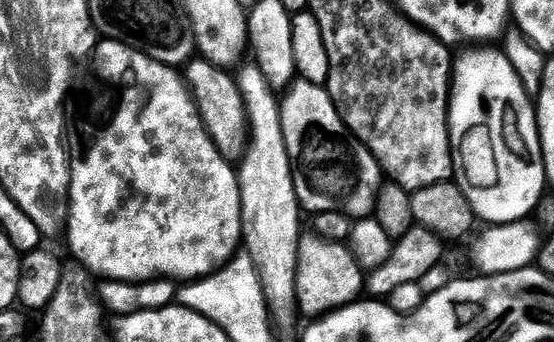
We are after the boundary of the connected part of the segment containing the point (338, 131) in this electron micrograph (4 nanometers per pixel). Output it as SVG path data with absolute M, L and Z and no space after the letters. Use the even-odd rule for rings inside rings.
M299 78L291 86L287 97L282 97L281 100L281 126L284 138L288 142L294 142L289 151L294 167L301 177L295 185L300 205L311 212L344 212L347 216L355 216L354 218L370 217L375 211L375 203L379 201L379 190L385 183L383 169L371 151L345 126L339 108L324 85L310 84Z

